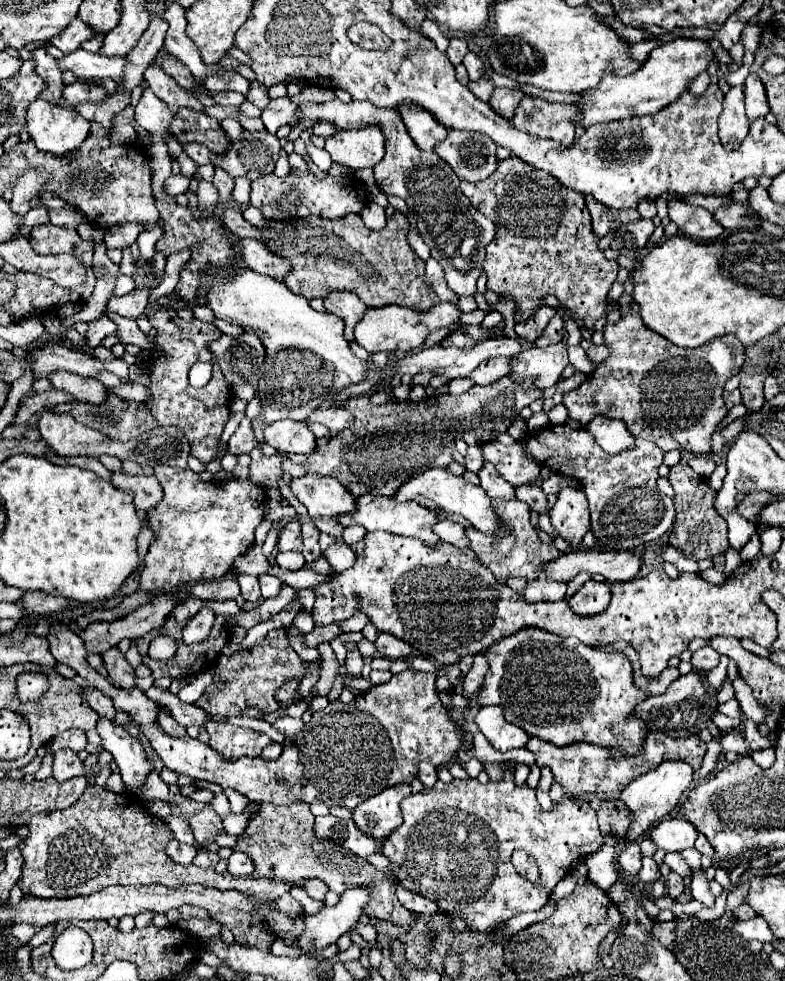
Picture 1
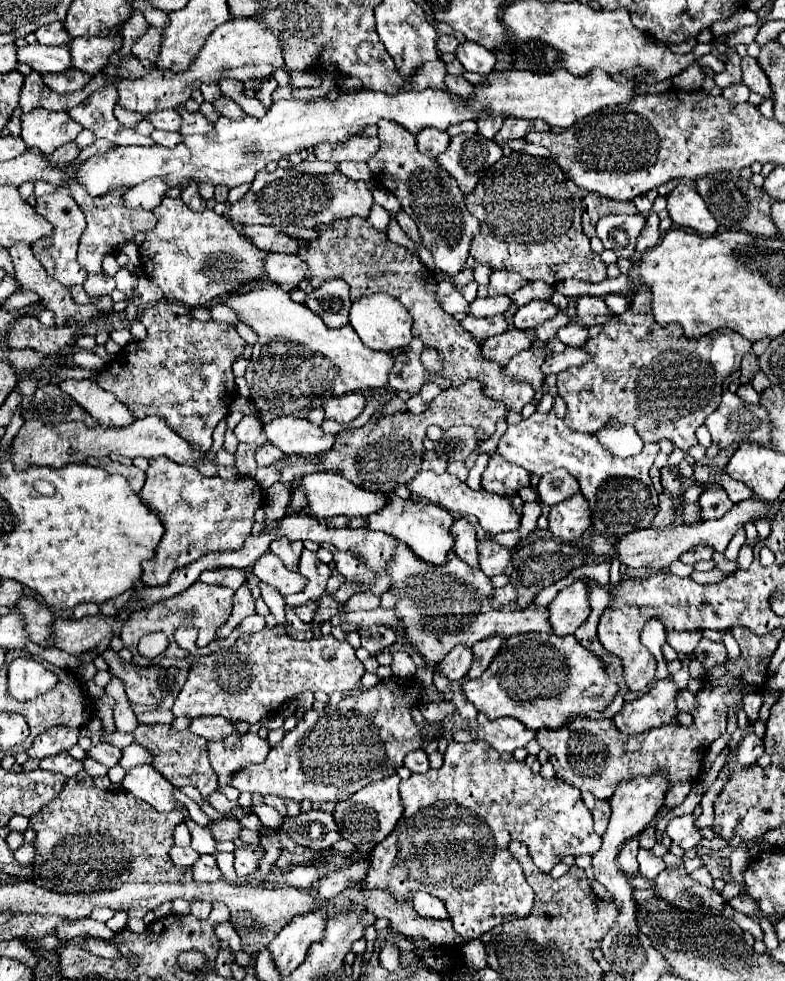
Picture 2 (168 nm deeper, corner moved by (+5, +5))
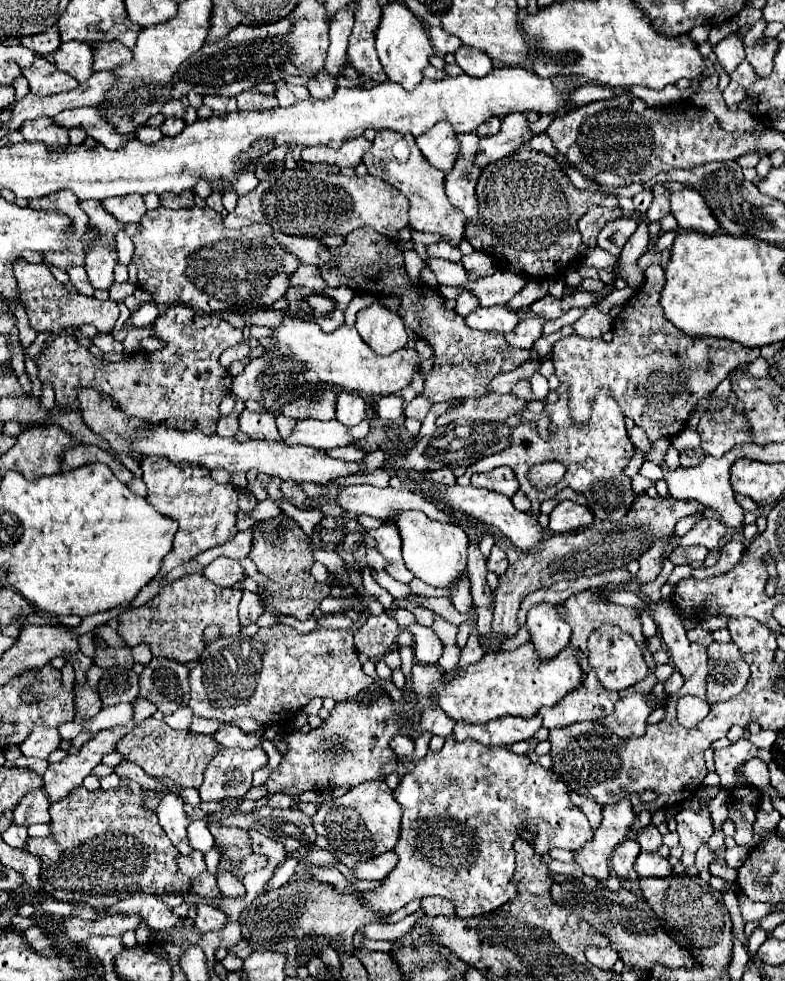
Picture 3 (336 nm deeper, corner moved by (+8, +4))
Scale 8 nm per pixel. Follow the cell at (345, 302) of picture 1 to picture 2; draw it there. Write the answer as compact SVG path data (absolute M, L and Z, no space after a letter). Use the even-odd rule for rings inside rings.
M339 278L329 280L321 288L307 294L305 306L315 310L327 326L343 328L347 324L347 314L351 308L349 286L345 282L339 282Z

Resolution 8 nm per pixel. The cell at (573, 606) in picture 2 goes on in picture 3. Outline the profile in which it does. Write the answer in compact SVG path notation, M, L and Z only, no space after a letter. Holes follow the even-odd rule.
M540 603L528 611L528 633L530 643L536 649L536 655L540 655L542 661L550 661L554 655L558 655L570 639L570 627L566 619L560 619L558 605Z

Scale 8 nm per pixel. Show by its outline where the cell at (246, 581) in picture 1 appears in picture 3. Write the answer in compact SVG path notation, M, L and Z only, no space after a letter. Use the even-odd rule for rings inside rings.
M244 591L240 601L240 625L252 625L258 621L258 617L264 613L264 607L260 607L260 597L256 593Z

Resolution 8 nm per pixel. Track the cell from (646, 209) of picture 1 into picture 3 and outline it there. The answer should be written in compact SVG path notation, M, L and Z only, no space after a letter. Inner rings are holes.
M644 189L644 191L638 193L638 195L634 195L634 205L636 205L636 209L638 209L640 213L644 213L644 211L650 207L650 203L652 203L652 193L650 193L648 189Z

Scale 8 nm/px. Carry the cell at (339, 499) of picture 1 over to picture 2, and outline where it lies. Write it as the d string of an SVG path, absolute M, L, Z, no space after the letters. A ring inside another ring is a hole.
M315 472L315 474L309 474L309 476L303 476L301 480L303 488L305 488L305 498L307 498L307 508L305 512L323 522L331 516L347 516L347 518L355 518L355 516L365 516L365 514L373 514L375 510L383 508L383 502L385 502L385 496L381 492L369 492L369 490L363 490L355 484L351 484L347 478L339 476L339 474L331 474L331 472Z

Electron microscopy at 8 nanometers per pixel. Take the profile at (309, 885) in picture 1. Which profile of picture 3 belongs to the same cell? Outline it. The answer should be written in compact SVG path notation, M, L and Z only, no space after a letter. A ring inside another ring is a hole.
M388 851L384 855L378 855L376 859L370 859L368 863L360 863L360 867L354 869L354 875L358 879L370 881L370 879L384 879L398 863L398 855L394 851Z

